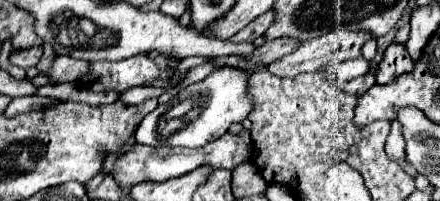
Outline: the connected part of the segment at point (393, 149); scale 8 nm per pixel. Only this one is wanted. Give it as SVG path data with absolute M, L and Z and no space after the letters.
M397 120L391 122L391 134L387 136L387 144L385 144L385 152L387 156L391 156L393 162L397 162L407 174L411 172L411 176L417 176L417 170L413 166L405 166L405 162L401 162L401 156L405 156L405 140L401 136L401 124Z

